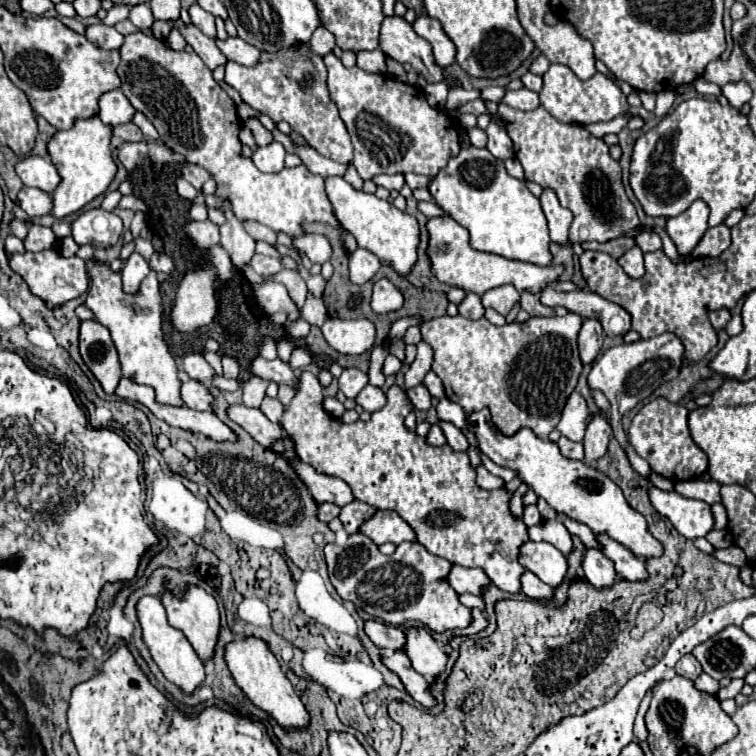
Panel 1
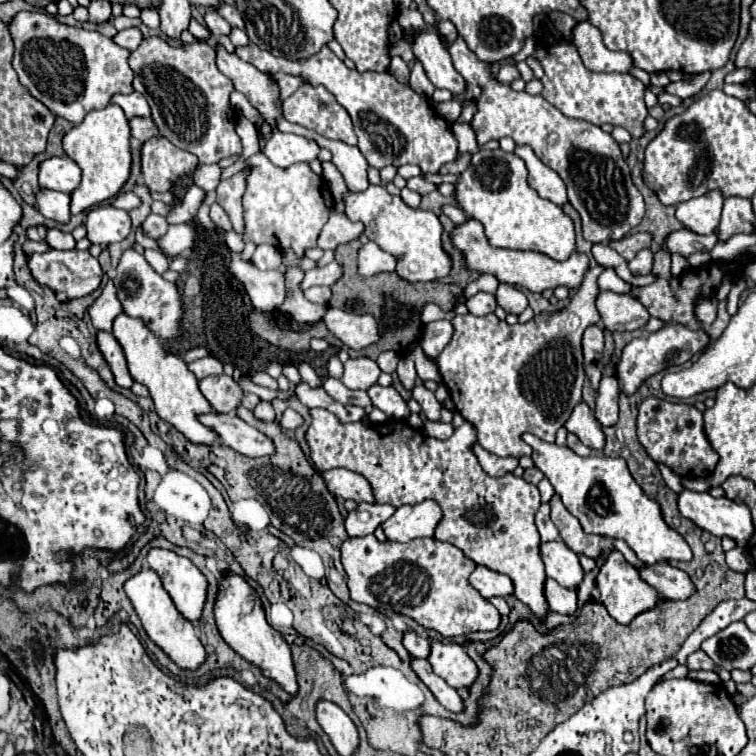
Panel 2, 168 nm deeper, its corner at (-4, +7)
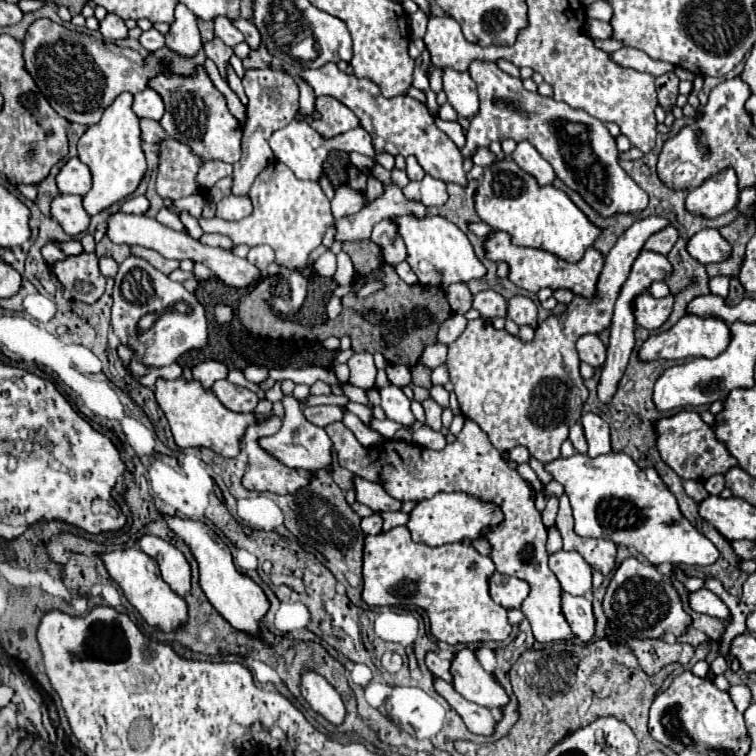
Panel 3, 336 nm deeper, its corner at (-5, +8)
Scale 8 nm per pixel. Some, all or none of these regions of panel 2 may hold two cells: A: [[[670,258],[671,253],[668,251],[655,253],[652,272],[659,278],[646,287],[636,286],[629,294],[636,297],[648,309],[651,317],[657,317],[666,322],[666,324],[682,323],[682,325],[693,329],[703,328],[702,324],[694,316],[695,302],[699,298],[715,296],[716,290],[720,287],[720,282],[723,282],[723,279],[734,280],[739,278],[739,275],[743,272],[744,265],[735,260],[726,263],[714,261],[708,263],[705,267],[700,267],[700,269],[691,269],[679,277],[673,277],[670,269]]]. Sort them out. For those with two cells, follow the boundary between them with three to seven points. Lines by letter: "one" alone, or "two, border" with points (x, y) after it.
A: one

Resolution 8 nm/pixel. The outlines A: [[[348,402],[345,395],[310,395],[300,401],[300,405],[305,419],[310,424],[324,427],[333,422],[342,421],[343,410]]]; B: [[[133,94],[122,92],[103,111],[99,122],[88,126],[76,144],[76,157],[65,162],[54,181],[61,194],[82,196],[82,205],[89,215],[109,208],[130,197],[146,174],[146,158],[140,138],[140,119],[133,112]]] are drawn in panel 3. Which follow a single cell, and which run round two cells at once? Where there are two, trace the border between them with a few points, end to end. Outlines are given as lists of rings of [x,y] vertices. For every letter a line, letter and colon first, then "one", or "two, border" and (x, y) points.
A: two, border (344, 408), (337, 404), (316, 404), (305, 406), (302, 409)
B: two, border (76, 157), (90, 172), (91, 184), (84, 196)

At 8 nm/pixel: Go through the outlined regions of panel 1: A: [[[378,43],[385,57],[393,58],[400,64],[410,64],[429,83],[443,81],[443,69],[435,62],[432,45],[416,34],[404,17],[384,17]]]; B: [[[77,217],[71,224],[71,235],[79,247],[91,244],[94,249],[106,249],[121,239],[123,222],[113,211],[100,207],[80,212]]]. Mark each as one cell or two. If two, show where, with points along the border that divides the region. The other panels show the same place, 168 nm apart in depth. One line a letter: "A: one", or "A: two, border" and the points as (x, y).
A: one
B: one

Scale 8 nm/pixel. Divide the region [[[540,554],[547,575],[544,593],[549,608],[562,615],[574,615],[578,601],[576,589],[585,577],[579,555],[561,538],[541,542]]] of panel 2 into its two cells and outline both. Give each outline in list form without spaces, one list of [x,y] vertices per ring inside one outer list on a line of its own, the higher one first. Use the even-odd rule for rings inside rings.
[[[561,538],[552,542],[541,542],[540,554],[547,578],[554,579],[560,587],[577,589],[585,577],[579,555],[574,553]]]
[[[547,578],[544,593],[551,611],[562,615],[574,615],[578,601],[576,589],[560,587],[554,579]]]

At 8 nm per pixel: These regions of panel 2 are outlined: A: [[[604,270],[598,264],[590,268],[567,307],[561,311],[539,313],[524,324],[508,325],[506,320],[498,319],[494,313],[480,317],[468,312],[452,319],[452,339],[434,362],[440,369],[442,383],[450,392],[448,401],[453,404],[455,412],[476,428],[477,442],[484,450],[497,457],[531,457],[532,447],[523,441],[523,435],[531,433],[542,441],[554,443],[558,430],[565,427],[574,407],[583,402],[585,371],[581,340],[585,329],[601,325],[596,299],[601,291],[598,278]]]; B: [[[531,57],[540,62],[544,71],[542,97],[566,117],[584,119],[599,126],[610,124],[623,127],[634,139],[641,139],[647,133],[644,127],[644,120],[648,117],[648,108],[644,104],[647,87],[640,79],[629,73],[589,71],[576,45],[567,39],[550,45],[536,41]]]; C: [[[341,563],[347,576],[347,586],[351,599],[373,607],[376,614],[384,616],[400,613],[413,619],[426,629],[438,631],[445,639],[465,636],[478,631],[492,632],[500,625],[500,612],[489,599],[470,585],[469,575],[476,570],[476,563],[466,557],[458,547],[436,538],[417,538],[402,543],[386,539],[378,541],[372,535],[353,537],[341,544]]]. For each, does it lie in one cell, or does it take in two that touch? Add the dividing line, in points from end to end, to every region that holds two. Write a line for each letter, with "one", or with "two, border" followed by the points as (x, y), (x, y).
A: one
B: one
C: one

